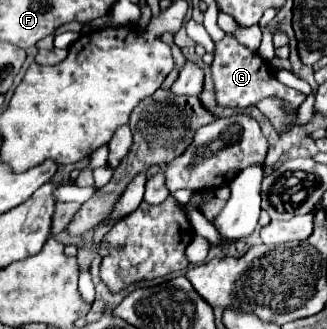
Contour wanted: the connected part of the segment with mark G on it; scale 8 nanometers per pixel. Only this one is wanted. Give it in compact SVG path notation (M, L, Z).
M225 34L223 40L215 42L215 52L213 54L215 54L215 62L213 62L211 70L213 70L213 82L215 82L215 92L217 92L219 104L249 108L249 106L257 104L263 98L275 96L275 98L283 100L283 112L291 114L303 102L303 94L283 86L275 78L275 74L269 68L269 64L257 52L251 52L249 48L239 44L231 34Z

